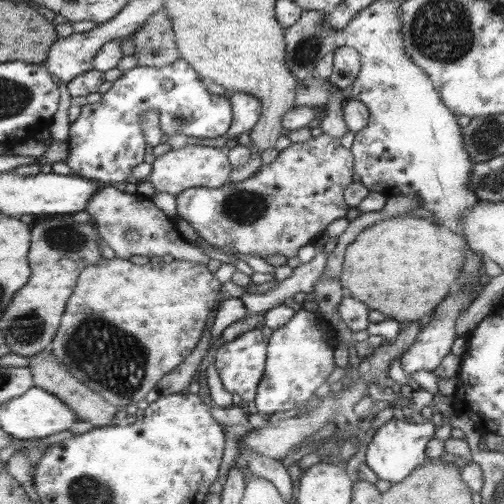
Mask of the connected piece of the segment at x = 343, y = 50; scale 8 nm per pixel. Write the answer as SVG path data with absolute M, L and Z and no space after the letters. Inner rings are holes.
M340 43L333 53L333 71L329 82L343 89L350 86L358 76L361 69L361 56L355 48L343 43Z

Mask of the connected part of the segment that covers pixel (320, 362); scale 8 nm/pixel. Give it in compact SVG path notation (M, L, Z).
M302 308L269 338L266 374L254 400L258 413L274 414L294 410L298 404L306 405L306 400L312 398L312 392L334 370L334 340L322 340L322 336L318 336L320 324L312 318L316 318L316 312Z

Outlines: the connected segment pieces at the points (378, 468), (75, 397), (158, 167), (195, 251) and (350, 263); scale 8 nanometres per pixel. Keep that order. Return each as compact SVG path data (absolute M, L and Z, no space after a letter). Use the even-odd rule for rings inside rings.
M391 419L380 426L374 433L372 441L366 448L366 463L377 475L378 479L388 480L388 482L399 483L407 478L412 471L425 464L428 460L426 456L426 444L434 437L436 425L432 421L402 421Z
M45 349L40 352L39 355L30 357L30 363L28 368L32 371L32 382L34 387L42 388L45 392L54 393L60 400L66 401L76 413L79 414L79 418L82 422L88 422L88 424L94 424L94 426L106 426L110 424L114 418L116 418L116 412L118 408L108 404L104 397L100 396L99 393L88 388L87 385L83 384L67 365L64 365L54 353L49 352Z
M186 145L183 148L171 149L166 154L156 157L151 165L149 181L154 185L156 192L168 192L168 194L178 196L180 192L192 188L224 187L232 169L231 159L227 157L225 150L208 146Z
M115 185L101 186L100 192L92 196L86 207L92 222L95 224L101 240L116 253L120 259L130 259L132 256L146 256L159 260L165 255L172 255L176 260L192 261L193 263L208 263L210 258L202 250L193 246L179 231L177 223L166 216L151 198L145 198L137 193L128 193L122 187ZM128 232L138 232L136 242L128 242Z
M414 214L384 219L368 228L368 232L362 232L355 242L348 244L344 256L341 285L348 296L400 323L413 323L431 316L434 308L454 289L452 286L459 282L464 260L467 264L468 246L462 236L434 220Z

